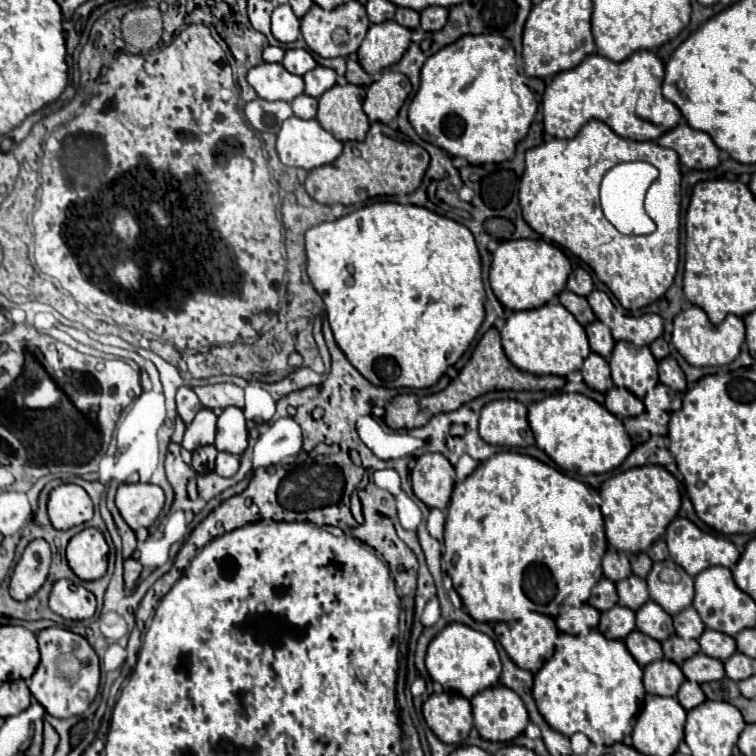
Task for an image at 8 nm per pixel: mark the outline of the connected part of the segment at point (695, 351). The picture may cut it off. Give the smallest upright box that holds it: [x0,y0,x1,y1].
[672,307,745,367]

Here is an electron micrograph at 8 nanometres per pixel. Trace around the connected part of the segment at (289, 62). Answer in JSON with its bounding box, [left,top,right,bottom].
[282,49,316,75]

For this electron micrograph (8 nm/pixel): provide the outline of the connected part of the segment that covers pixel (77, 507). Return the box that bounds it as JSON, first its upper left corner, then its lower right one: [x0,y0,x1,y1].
[48,485,92,531]

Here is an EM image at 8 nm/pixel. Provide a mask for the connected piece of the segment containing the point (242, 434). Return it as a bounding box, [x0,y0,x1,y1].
[216,407,248,455]

